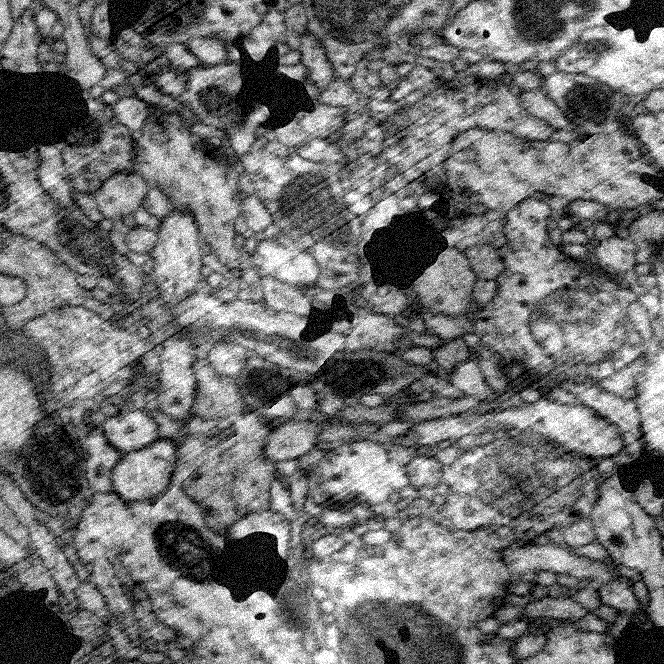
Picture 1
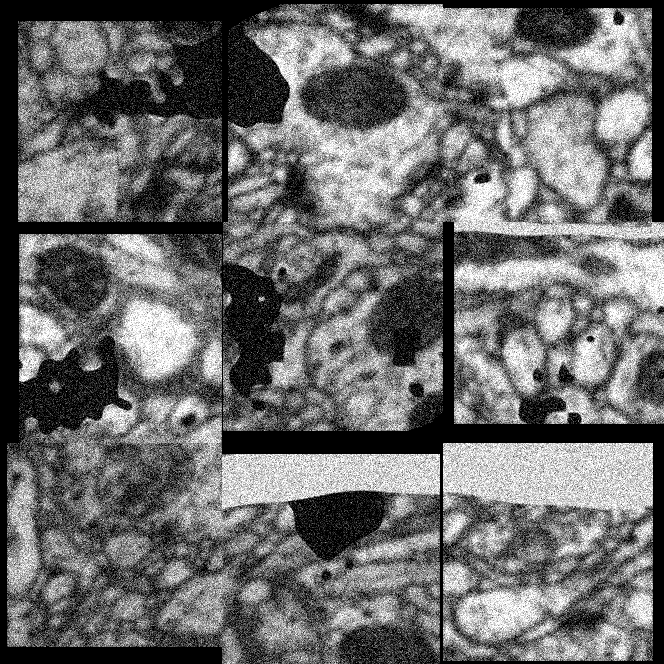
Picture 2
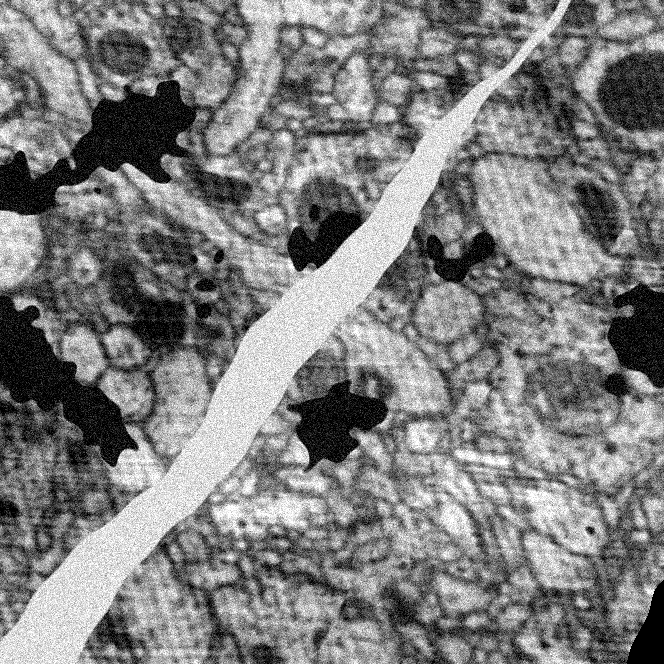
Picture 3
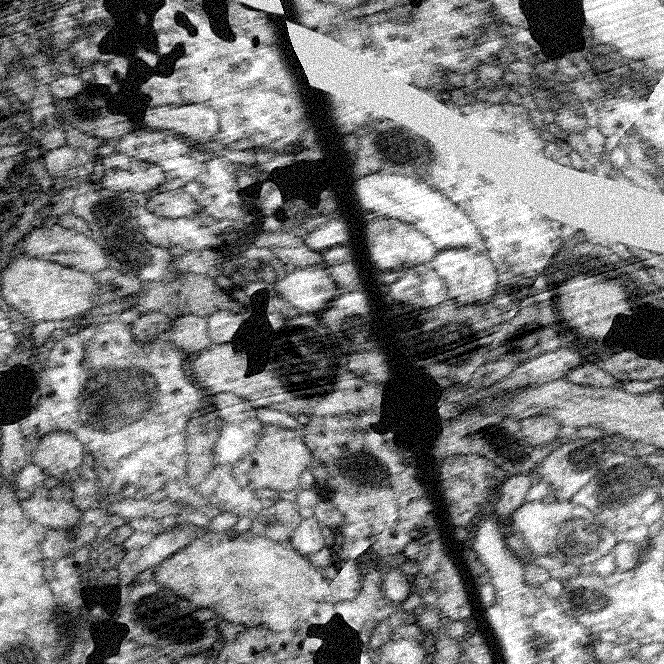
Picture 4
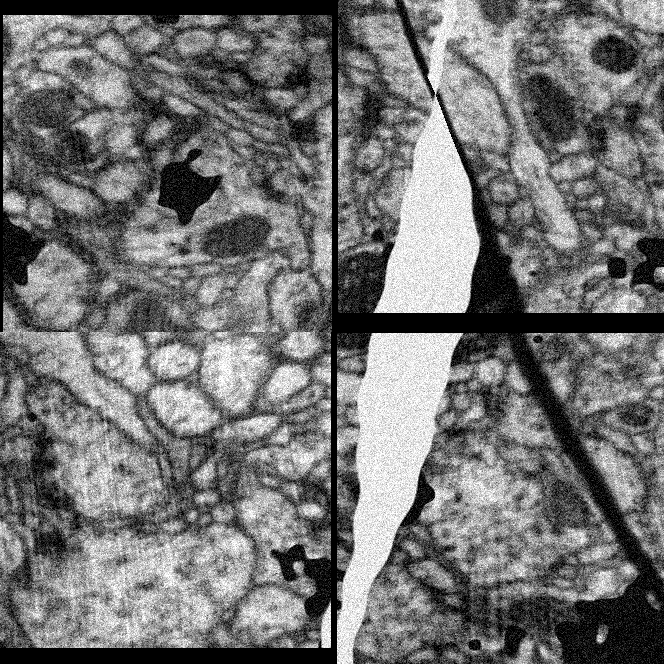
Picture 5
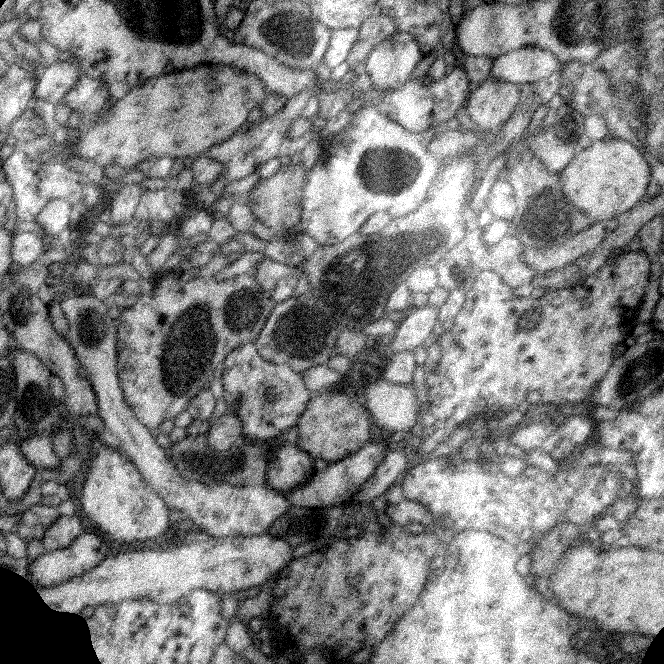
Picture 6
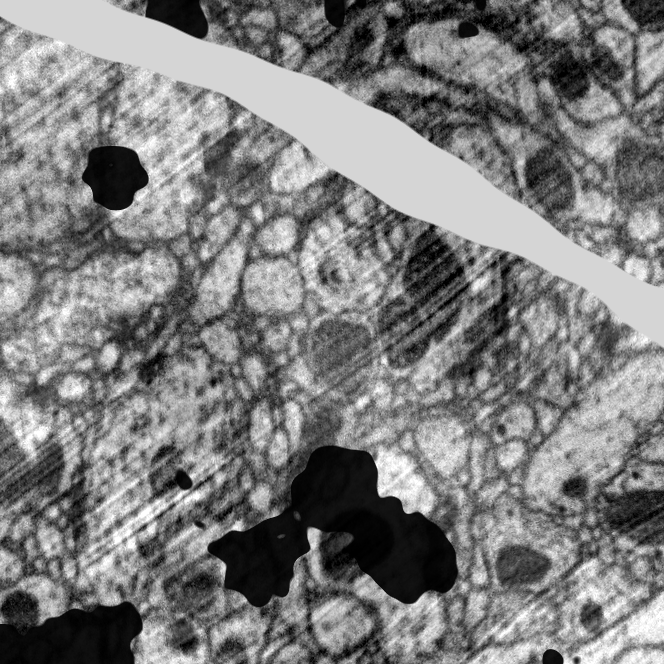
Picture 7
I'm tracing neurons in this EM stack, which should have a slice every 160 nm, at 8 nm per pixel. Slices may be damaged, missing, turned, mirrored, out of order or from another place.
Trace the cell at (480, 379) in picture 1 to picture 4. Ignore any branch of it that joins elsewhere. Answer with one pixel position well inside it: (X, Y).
(224, 326)

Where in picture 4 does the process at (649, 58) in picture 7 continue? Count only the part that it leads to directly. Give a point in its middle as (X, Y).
(557, 527)

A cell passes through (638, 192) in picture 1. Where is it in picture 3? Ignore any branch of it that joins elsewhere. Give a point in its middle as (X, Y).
(517, 201)

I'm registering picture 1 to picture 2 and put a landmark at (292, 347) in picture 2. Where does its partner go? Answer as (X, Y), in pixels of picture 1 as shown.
(281, 41)

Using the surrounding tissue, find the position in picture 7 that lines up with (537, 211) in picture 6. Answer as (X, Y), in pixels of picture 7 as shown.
(208, 590)

